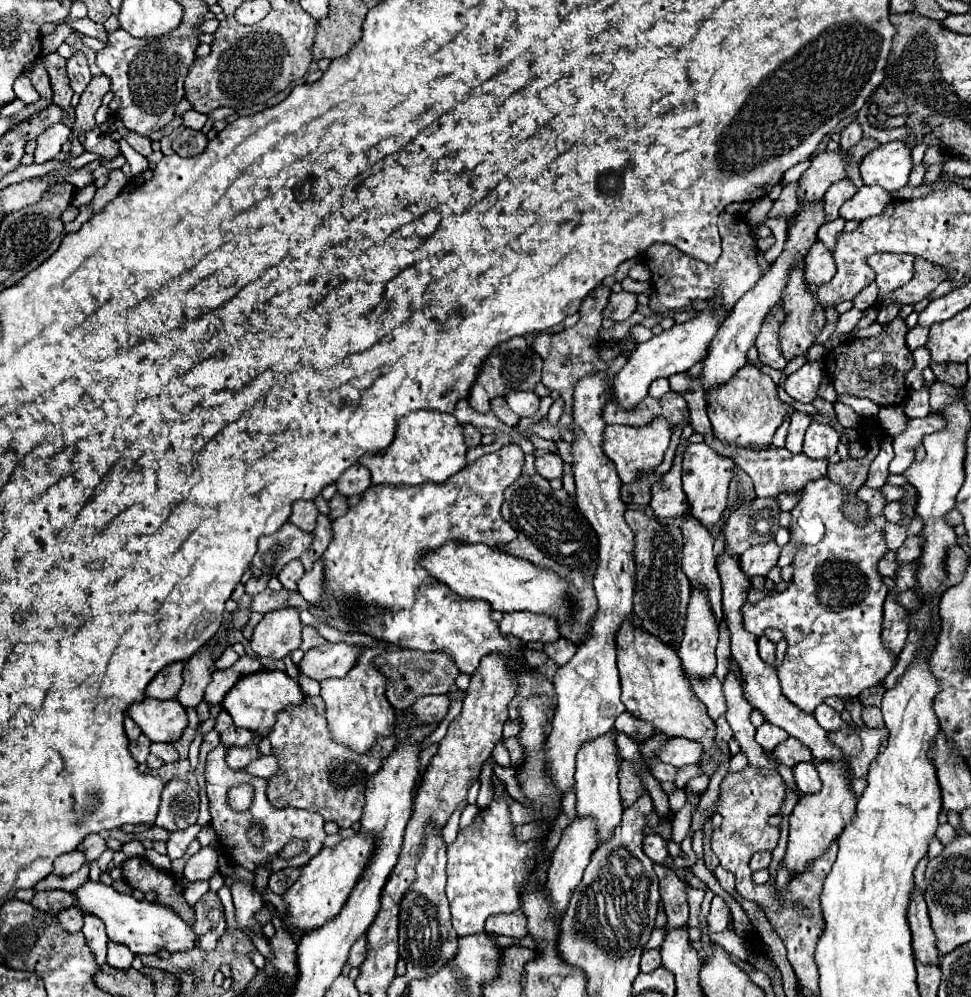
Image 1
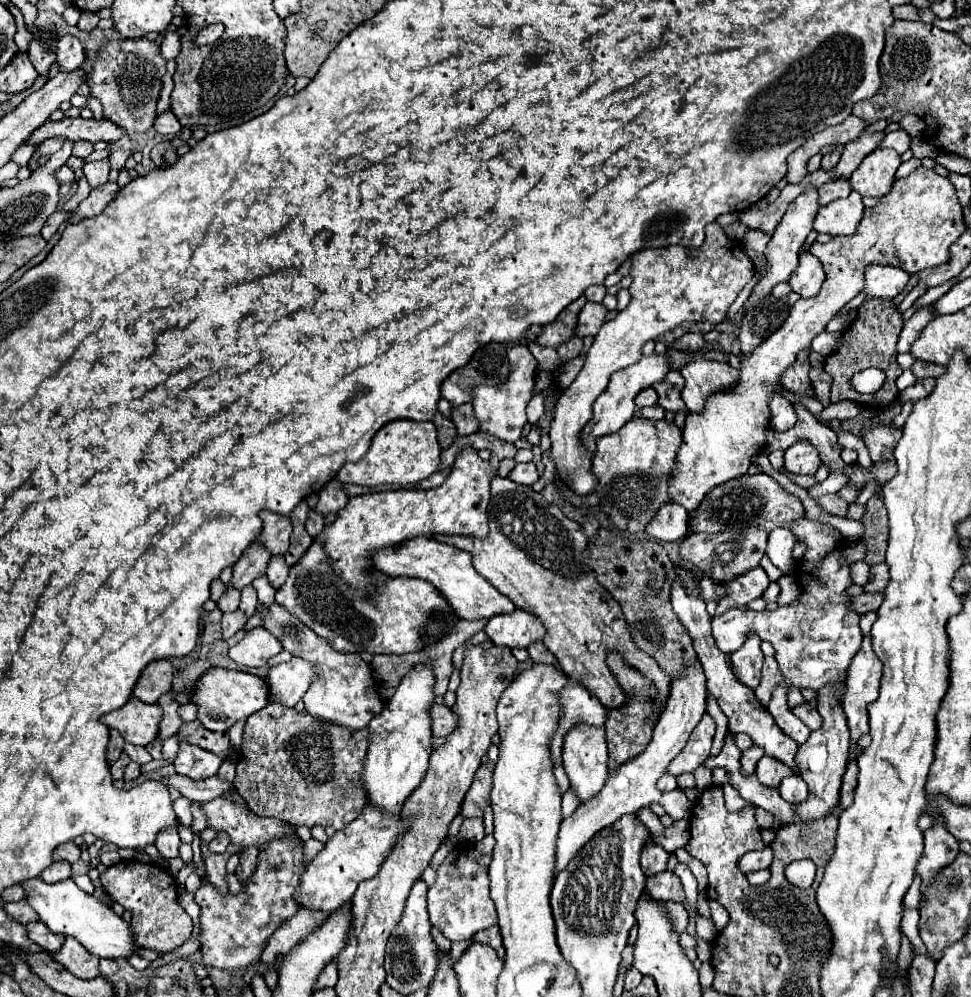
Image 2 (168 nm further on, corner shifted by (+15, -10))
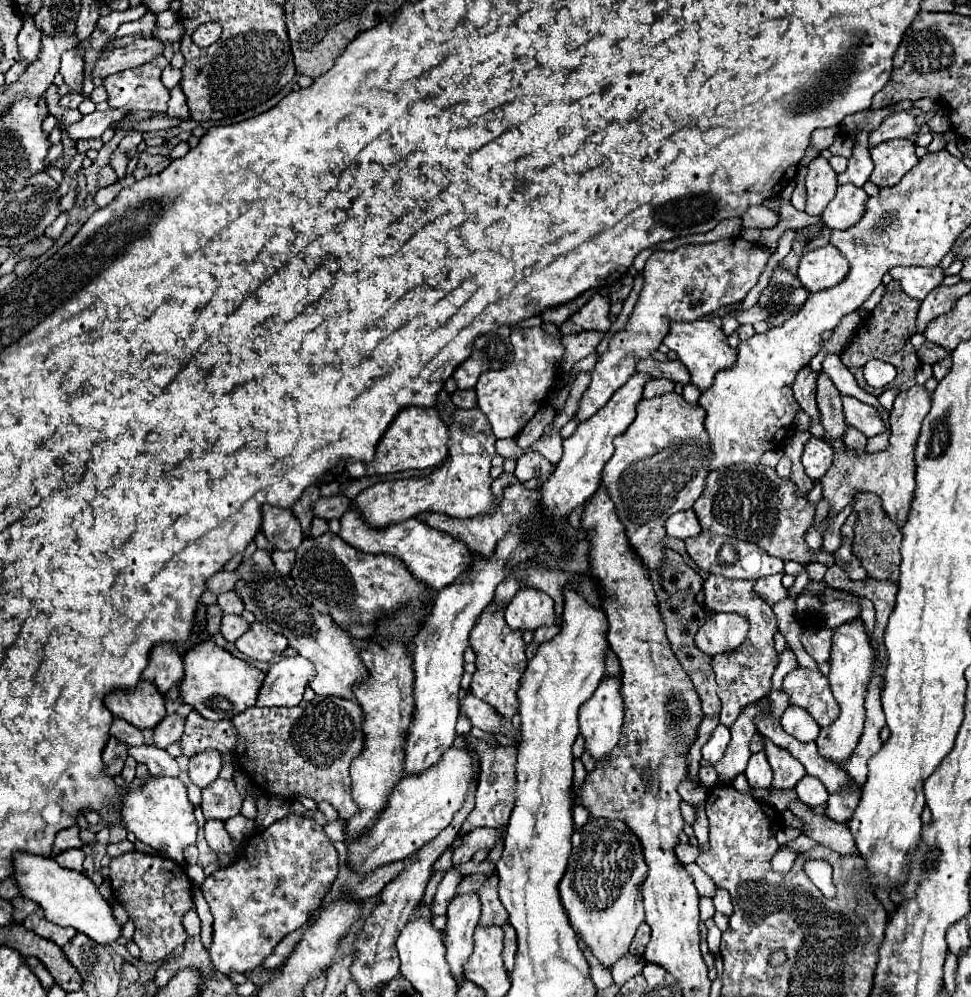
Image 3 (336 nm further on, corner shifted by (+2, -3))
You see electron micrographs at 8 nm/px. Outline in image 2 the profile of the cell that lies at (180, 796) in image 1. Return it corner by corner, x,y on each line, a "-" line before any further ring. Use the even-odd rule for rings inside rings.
171,827
171,829
165,829
159,833
155,847
159,849
159,853
165,859
175,859
175,857
179,857
179,843
181,843
181,839
177,835
177,827

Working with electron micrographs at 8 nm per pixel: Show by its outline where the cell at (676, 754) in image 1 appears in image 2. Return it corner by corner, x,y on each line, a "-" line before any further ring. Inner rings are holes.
705,713
701,723
693,729
693,735
689,737
689,743
683,747
681,755
677,755
677,759
673,759
673,763
669,765
669,773
677,777
681,773
695,771
699,765
703,765
705,759
709,757
713,735
715,735
715,721
711,719
711,715

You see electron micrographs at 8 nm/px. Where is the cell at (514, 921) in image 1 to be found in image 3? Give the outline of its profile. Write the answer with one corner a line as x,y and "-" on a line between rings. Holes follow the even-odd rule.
504,924
502,930
504,930
504,952
502,952
502,956
504,956
506,970
512,972
512,968
514,968
514,954
516,954
516,932
514,932
514,928
510,924

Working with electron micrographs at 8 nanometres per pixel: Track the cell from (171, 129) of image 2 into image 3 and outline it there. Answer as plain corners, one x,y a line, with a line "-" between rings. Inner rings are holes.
180,86
170,90
170,100
168,100
168,112
166,114
170,118
178,118
178,120
188,120
190,118
190,112
188,112
188,106
186,106
186,96
182,94

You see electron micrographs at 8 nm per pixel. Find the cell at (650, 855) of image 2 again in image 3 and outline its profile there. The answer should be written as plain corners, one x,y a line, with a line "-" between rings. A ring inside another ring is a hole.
690,842
688,844
678,844
676,846
676,858
682,862
682,864
688,864
688,862
694,862
696,856
698,856
698,846
692,846

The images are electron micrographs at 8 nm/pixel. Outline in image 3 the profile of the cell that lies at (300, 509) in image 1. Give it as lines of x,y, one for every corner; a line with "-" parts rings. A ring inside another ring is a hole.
270,504
262,506
262,532
268,542
278,550
296,550
302,542
300,522
292,510
276,508

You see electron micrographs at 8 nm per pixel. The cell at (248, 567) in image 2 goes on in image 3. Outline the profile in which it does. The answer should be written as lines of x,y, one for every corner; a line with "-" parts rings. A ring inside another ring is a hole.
218,572
208,580
208,590
212,590
214,594
222,594
228,590
234,590
234,584
238,582
238,572

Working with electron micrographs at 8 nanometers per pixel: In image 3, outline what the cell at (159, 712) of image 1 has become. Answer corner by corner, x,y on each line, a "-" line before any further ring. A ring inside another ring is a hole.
140,680
134,692
116,690
108,694
104,698
104,704
114,714
114,718
122,718
140,730
156,728
166,716
162,694
154,684
146,680

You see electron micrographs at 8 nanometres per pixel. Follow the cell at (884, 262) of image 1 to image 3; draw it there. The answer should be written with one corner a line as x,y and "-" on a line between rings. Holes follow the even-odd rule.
892,268
890,276
900,282
902,290
918,300
924,300
930,290
934,290
942,278
944,270
942,268

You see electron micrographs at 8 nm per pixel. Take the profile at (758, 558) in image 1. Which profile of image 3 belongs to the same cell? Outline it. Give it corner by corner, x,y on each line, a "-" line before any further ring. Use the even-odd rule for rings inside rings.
782,572
780,574
774,574
774,576
766,576
766,578
758,578
754,582
754,592
764,600
768,602
770,606
774,606
778,600
786,598
788,596
788,590
782,586

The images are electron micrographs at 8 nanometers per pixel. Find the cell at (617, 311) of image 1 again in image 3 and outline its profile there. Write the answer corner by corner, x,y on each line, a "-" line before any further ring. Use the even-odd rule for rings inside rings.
594,294
584,308
580,308
566,324
560,326
562,334
578,334
582,330
598,330
598,332
608,332
612,322
610,322
610,298
602,294

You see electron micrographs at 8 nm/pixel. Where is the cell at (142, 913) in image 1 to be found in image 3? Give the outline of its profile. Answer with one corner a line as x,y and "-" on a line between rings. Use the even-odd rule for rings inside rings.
16,854
14,868
14,878
22,890
22,896
34,900
50,922
58,926
72,926
98,944
112,944
122,936
122,924
116,920
110,904
100,896
98,888
86,874
64,870
54,858
42,858
34,854

